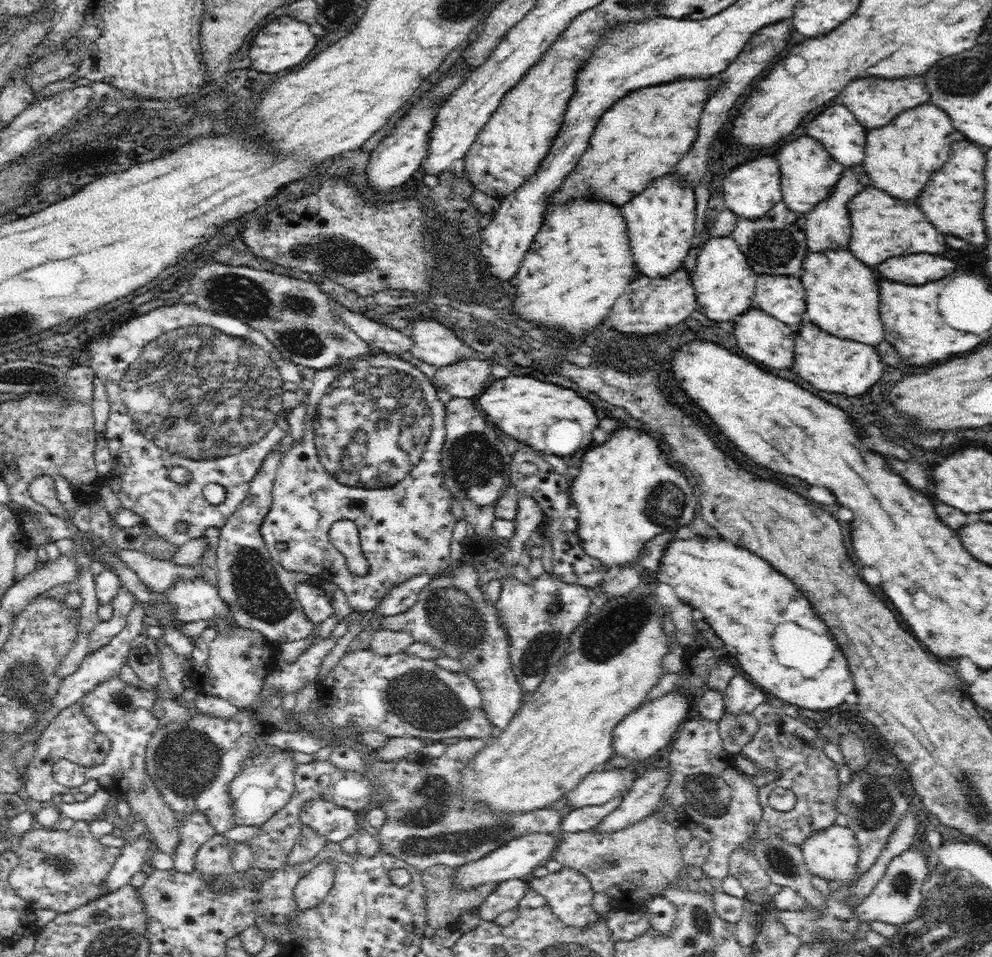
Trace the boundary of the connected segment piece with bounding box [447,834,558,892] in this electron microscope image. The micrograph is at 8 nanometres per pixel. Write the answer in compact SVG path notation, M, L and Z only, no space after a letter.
M528 834L524 838L514 840L502 848L489 852L486 856L473 860L472 862L454 867L448 876L447 888L451 892L472 892L482 886L496 886L506 880L521 879L538 867L544 867L554 850L557 848L558 840L550 834Z

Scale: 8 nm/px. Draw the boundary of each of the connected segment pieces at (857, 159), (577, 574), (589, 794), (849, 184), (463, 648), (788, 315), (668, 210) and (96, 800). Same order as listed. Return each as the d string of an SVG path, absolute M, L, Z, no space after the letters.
M842 106L824 110L814 122L808 124L806 132L842 166L860 164L864 158L864 128Z
M518 450L511 460L511 486L521 497L533 498L536 508L541 512L538 530L552 548L551 564L556 579L562 580L562 583L589 588L590 591L604 582L610 566L584 549L578 532L578 520L568 516L571 498L571 483L568 476L556 473L554 467L543 456L534 456Z
M604 769L600 772L589 772L574 788L563 794L564 804L572 810L602 804L614 796L618 789L630 788L636 778L634 770L626 772L620 769Z
M846 170L842 178L842 188L834 200L824 200L812 212L805 215L805 247L807 254L826 254L848 248L850 238L850 220L846 220L846 200L854 188L868 184L862 176L862 170Z
M458 568L456 576L449 573L431 582L422 590L418 601L406 612L382 616L377 624L383 629L408 630L421 642L432 642L445 650L445 655L462 662L464 670L476 681L484 709L493 725L504 733L510 722L521 712L521 688L515 682L508 661L506 635L496 625L494 606L482 602L474 586L472 568Z
M757 275L753 306L783 323L796 326L800 312L804 312L804 285L801 279L792 275Z
M660 178L622 208L632 256L636 268L646 278L668 278L678 268L684 267L694 232L694 194L688 188L678 188L670 178Z
M98 788L93 793L89 794L89 797L82 802L77 801L57 801L59 805L60 814L68 818L72 818L75 821L86 821L91 823L93 820L102 817L104 804L106 804L109 794L103 789Z

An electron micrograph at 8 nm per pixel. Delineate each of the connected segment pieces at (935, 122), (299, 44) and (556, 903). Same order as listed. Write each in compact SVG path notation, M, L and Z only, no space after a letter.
M924 104L898 116L894 124L870 132L866 138L866 158L860 166L870 178L872 186L880 192L910 204L918 204L920 194L930 182L932 174L948 160L952 142L956 142L956 138L946 114L936 106Z
M280 16L278 20L270 22L262 32L256 34L252 46L250 46L250 58L252 58L252 68L262 70L262 72L276 72L290 68L294 64L300 64L308 52L316 44L316 34L310 30L306 22L300 22L292 16Z
M562 869L544 878L534 878L531 884L548 901L552 911L570 925L585 925L598 917L589 907L594 896L592 887L583 876L575 874L573 870Z

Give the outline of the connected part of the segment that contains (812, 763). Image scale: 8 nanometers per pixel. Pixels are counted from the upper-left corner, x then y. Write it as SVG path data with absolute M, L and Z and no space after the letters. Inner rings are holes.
M762 703L754 709L751 716L754 716L758 728L750 736L750 740L739 748L739 756L751 764L756 774L776 778L758 788L757 801L761 806L762 816L756 832L739 846L739 852L754 853L760 842L770 838L781 838L786 844L799 847L812 829L831 825L840 813L838 802L843 792L838 773L840 766L824 752L826 738L804 722L790 718L782 708ZM776 787L789 788L795 794L795 805L790 810L778 810L770 805L770 792Z

